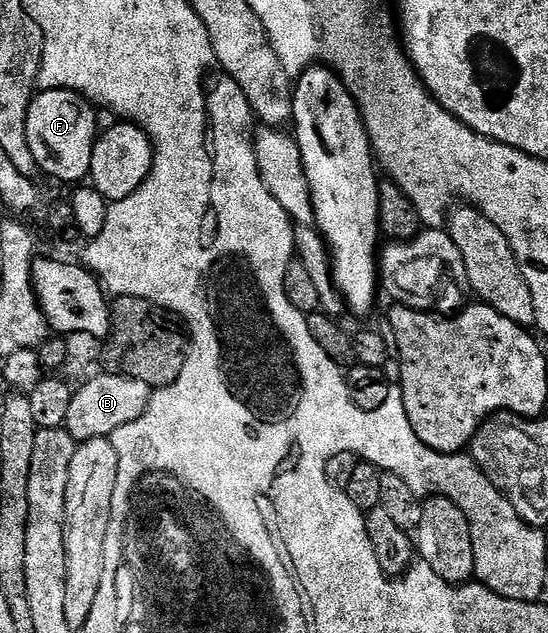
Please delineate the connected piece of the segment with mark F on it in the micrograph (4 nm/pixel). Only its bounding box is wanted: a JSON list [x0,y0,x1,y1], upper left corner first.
[28,88,100,185]

